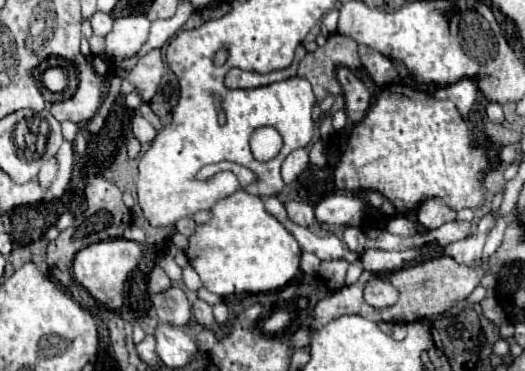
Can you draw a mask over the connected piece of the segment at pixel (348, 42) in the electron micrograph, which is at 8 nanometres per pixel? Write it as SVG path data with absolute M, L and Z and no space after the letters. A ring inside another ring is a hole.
M331 34L323 48L317 48L315 52L307 54L299 62L297 76L307 78L311 82L317 104L325 100L329 94L335 98L339 96L339 82L335 78L335 70L339 64L351 70L361 68L361 60L357 54L357 42L341 34Z

